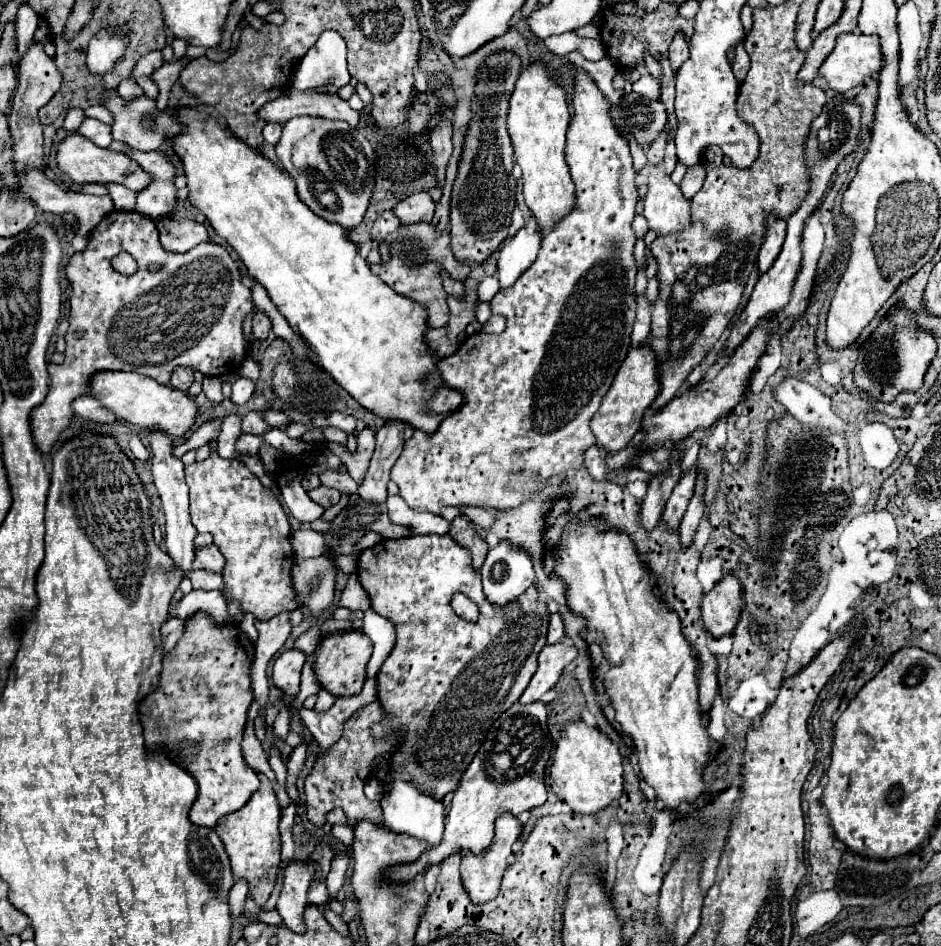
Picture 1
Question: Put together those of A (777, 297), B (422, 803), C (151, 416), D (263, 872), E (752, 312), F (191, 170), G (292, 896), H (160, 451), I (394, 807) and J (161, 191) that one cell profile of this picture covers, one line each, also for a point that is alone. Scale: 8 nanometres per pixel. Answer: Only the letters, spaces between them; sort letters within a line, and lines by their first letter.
A E
B I
C
D
F
G
H
J

